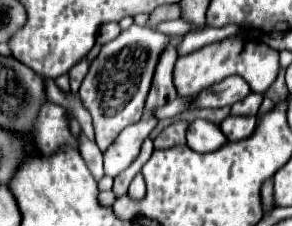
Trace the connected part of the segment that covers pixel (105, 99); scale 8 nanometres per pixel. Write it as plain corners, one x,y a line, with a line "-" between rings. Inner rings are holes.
132,25
130,29
122,31
114,41
106,43
100,49
96,61
90,65
90,71
82,81
78,95
92,115
96,143
100,151
106,151
124,127
142,119
146,93
150,91
154,69
158,65
162,49
166,49
166,43
170,43
168,35
158,33
150,27

